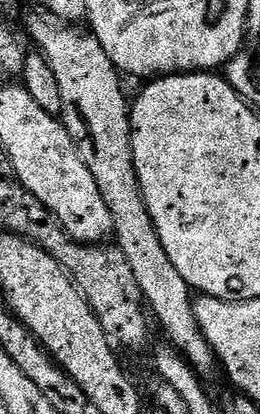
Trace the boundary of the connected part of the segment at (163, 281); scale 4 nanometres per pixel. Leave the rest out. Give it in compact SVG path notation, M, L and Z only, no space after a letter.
M53 19L45 21L33 21L29 25L29 33L33 36L36 48L47 59L51 71L55 71L55 80L59 83L59 92L63 99L63 107L59 114L59 120L65 130L71 135L83 163L87 163L87 171L95 179L99 187L99 195L103 195L103 203L107 203L107 211L113 216L113 237L117 248L127 255L127 263L131 263L131 271L135 275L135 283L145 296L148 312L161 324L161 329L166 333L168 344L172 345L178 353L184 357L186 364L194 373L202 379L208 379L213 372L218 372L219 366L213 348L207 343L199 323L195 319L193 303L194 294L189 284L175 271L175 263L171 263L171 255L163 251L163 243L159 239L159 231L155 231L155 223L147 211L147 203L143 199L141 184L135 171L135 159L133 158L133 132L131 131L131 101L125 98L121 90L122 74L111 63L107 51L94 37L92 32L81 30L69 23L58 23Z

